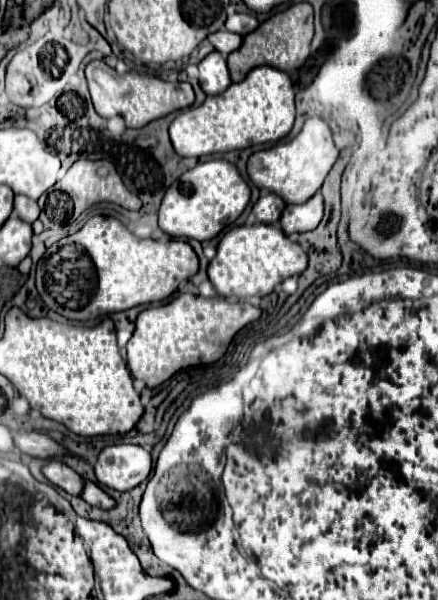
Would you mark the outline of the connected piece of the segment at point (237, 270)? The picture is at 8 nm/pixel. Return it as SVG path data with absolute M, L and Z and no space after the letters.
M252 224L236 226L222 236L214 260L208 264L208 278L218 292L218 296L230 298L250 298L268 296L282 280L298 276L306 270L308 256L302 248L288 240L282 228L272 224Z

